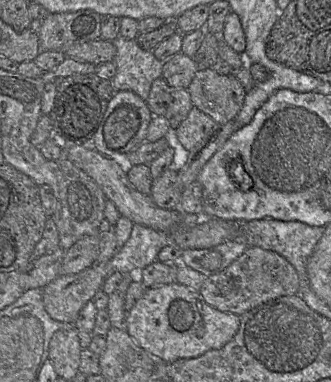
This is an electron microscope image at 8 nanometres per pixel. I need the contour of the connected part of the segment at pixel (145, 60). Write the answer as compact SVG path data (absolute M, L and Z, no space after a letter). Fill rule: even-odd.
M119 36L112 42L116 48L116 73L111 80L115 92L132 91L146 101L152 83L162 77L163 62L141 48L136 39Z

